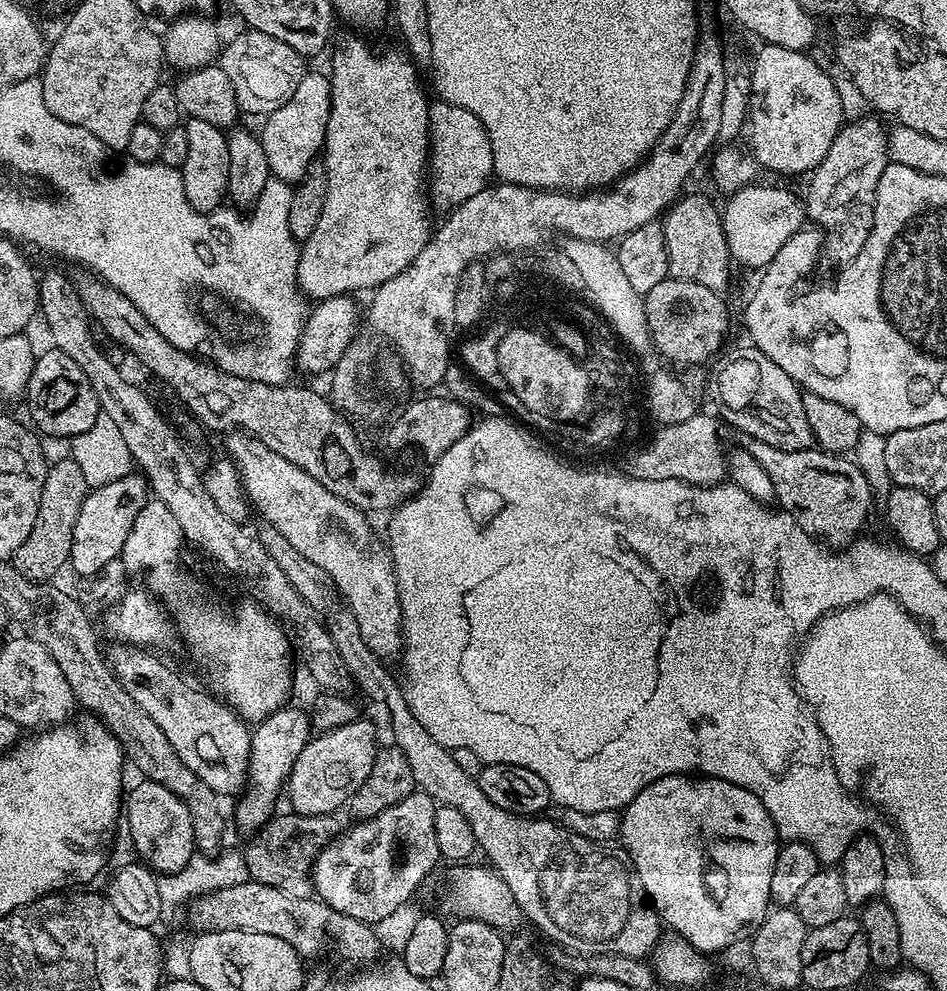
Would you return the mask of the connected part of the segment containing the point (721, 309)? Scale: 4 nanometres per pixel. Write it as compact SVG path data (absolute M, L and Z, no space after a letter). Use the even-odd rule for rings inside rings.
M667 278L643 297L648 332L652 335L652 348L655 351L660 351L666 359L676 364L704 364L711 356L721 355L720 347L728 336L728 308L721 293L706 290L706 286L698 286L698 282Z

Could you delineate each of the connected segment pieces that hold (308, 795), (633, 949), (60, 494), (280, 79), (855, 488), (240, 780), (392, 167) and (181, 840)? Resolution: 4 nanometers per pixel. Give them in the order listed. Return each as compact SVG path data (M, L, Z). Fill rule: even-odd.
M364 718L309 739L288 775L286 800L288 796L292 803L291 811L298 816L331 816L339 813L339 808L343 804L345 807L362 782L366 782L366 774L370 774L370 766L374 766L377 751L376 728Z
M264 524L261 529L261 532L258 532L258 538L262 546L266 546L266 554L270 554L270 558L274 558L278 566L282 566L282 574L290 578L290 586L298 590L300 597L312 609L322 613L324 626L328 629L330 638L334 638L334 646L338 646L338 654L342 654L342 659L346 661L346 670L350 670L353 685L357 689L361 688L368 696L381 696L384 699L384 704L388 707L388 716L392 719L391 743L400 748L402 754L406 754L406 762L410 762L410 771L414 774L417 789L426 793L428 797L436 801L437 805L458 810L466 817L466 822L470 822L470 830L474 830L477 849L482 856L484 852L485 858L483 859L487 861L492 871L500 875L502 882L506 882L506 886L510 886L510 894L514 894L525 917L529 921L533 920L553 940L551 942L553 945L567 948L569 952L578 952L586 956L612 954L637 958L647 957L662 939L662 931L660 932L662 921L656 915L656 910L644 892L642 882L633 870L632 862L627 855L615 856L614 853L607 852L609 849L603 843L596 843L585 836L579 836L563 823L555 824L552 820L540 820L544 818L536 814L518 816L515 812L507 812L494 806L494 802L490 802L490 798L482 794L479 779L466 774L454 762L451 751L442 747L426 730L426 726L422 726L422 722L414 718L404 697L401 681L395 680L391 670L388 669L391 667L376 656L374 650L366 646L366 642L362 642L362 630L358 630L358 622L344 603L344 597L333 586L330 574L326 574L322 566L314 566L310 558L298 554L298 550L294 550L294 546L290 546L290 542L286 542L286 538L278 534L278 530L274 530L274 526Z
M64 458L49 467L46 486L42 486L42 498L38 502L38 518L34 518L34 527L30 529L26 542L18 546L10 561L22 578L48 582L66 568L72 554L74 522L78 522L78 510L82 510L82 502L89 491L82 470L78 470L78 462Z
M243 30L232 41L223 45L218 57L222 70L230 77L234 85L234 94L238 98L241 113L263 117L278 110L302 82L305 73L305 57L299 56L286 42L278 42L278 38L270 38L270 34L262 34L251 30Z
M752 440L746 451L758 460L758 466L762 466L766 474L770 474L770 482L774 482L779 507L794 517L804 532L809 532L813 538L823 538L825 541L844 540L843 542L851 542L863 533L860 531L872 512L874 489L868 485L863 470L851 459L840 454L822 452L815 446L793 452L778 450L778 446L770 446L761 440Z
M116 642L113 645L113 648L107 649L106 652L106 659L112 665L112 671L116 673L116 677L122 682L130 698L134 698L134 702L138 702L138 706L142 706L142 710L146 710L150 718L154 718L155 724L162 729L162 734L166 734L170 746L178 750L178 758L182 758L182 762L186 762L186 766L190 766L190 770L194 770L194 774L198 774L198 778L202 778L202 782L206 782L210 790L214 790L224 798L232 795L235 797L245 787L248 779L248 759L252 746L252 732L249 725L241 720L238 713L233 712L227 704L207 691L204 693L191 688L170 665L163 664L152 653L155 651L135 644Z
M344 36L331 49L332 52L332 72L330 71L330 81L332 87L332 106L330 108L328 125L325 128L325 140L322 151L324 165L322 171L326 178L326 202L322 202L322 218L318 218L318 226L314 226L314 234L303 241L300 250L300 262L296 271L296 282L301 292L309 301L319 302L326 298L335 296L347 296L357 294L363 288L375 290L382 282L390 282L402 270L422 254L422 250L428 245L428 241L434 235L434 223L428 217L430 200L426 195L426 169L430 164L430 129L428 126L428 109L430 99L424 93L424 84L420 81L421 69L417 67L413 59L404 50L399 52L375 52L366 41L360 36Z
M141 779L126 796L126 820L132 844L141 861L157 874L182 870L197 851L194 838L194 822L190 822L190 810L178 794L170 794L166 786L153 780Z

